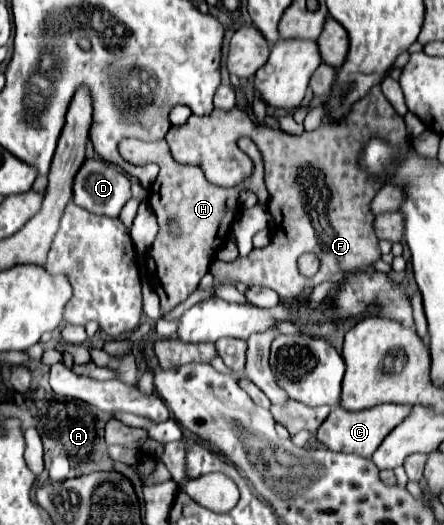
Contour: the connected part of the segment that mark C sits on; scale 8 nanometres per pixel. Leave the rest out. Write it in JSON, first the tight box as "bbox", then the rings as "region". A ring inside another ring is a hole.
{"bbox":[317,404,411,458],"region":[[[381,404],[369,410],[361,412],[347,412],[343,408],[333,408],[327,420],[321,424],[317,430],[317,438],[323,440],[329,448],[337,448],[337,452],[347,452],[347,454],[359,454],[363,458],[371,458],[377,446],[383,442],[383,438],[411,412],[409,406],[399,406],[399,404]]]}

